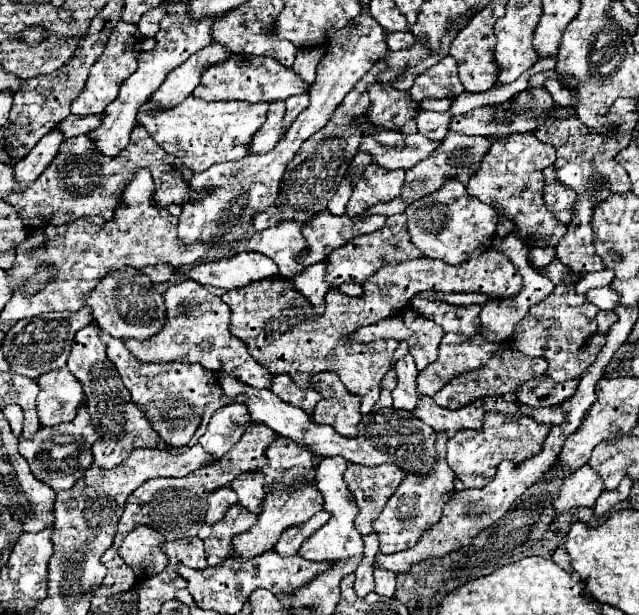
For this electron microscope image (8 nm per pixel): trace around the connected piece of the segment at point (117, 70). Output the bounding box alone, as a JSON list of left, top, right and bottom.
[72,21,142,115]

